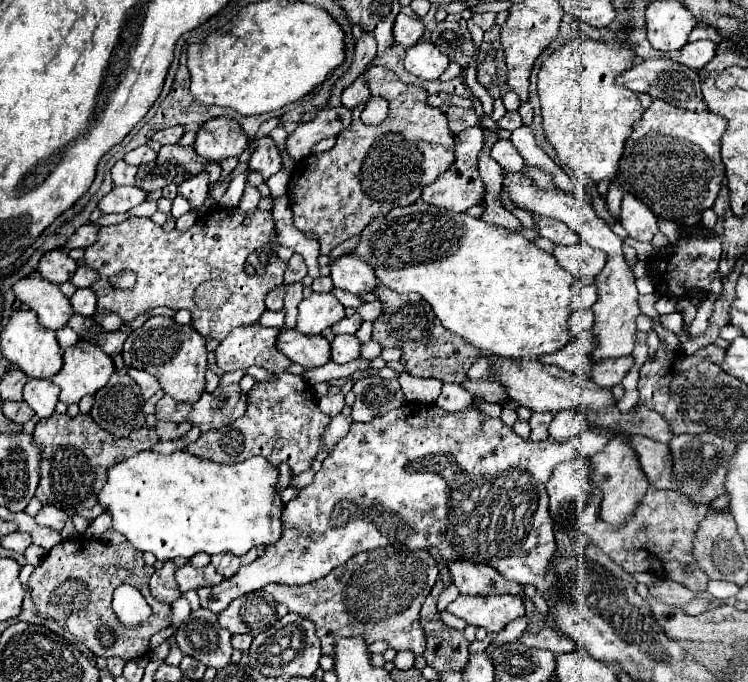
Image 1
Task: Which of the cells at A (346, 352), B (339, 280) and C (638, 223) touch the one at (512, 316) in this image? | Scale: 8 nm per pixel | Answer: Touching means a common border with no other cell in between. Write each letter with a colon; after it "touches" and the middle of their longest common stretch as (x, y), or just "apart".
A: apart
B: touches (368, 265)
C: apart

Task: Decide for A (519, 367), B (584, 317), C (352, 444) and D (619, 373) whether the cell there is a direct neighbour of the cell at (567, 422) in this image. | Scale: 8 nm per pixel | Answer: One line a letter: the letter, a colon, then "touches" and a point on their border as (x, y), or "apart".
A: touches (565, 409)
B: apart
C: touches (568, 439)
D: apart

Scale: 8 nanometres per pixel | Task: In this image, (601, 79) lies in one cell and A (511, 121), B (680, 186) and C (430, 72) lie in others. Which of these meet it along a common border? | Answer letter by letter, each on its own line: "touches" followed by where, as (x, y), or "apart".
A: apart
B: touches (625, 145)
C: apart

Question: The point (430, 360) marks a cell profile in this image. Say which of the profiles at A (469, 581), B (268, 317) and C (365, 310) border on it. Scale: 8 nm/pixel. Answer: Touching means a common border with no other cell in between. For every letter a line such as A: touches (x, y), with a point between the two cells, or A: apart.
A: apart
B: apart
C: touches (381, 310)

